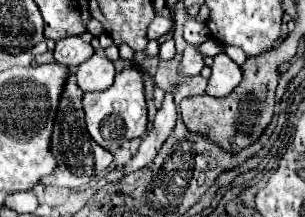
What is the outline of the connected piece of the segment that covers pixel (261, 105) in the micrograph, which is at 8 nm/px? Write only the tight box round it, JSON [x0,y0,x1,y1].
[180,49,284,151]

